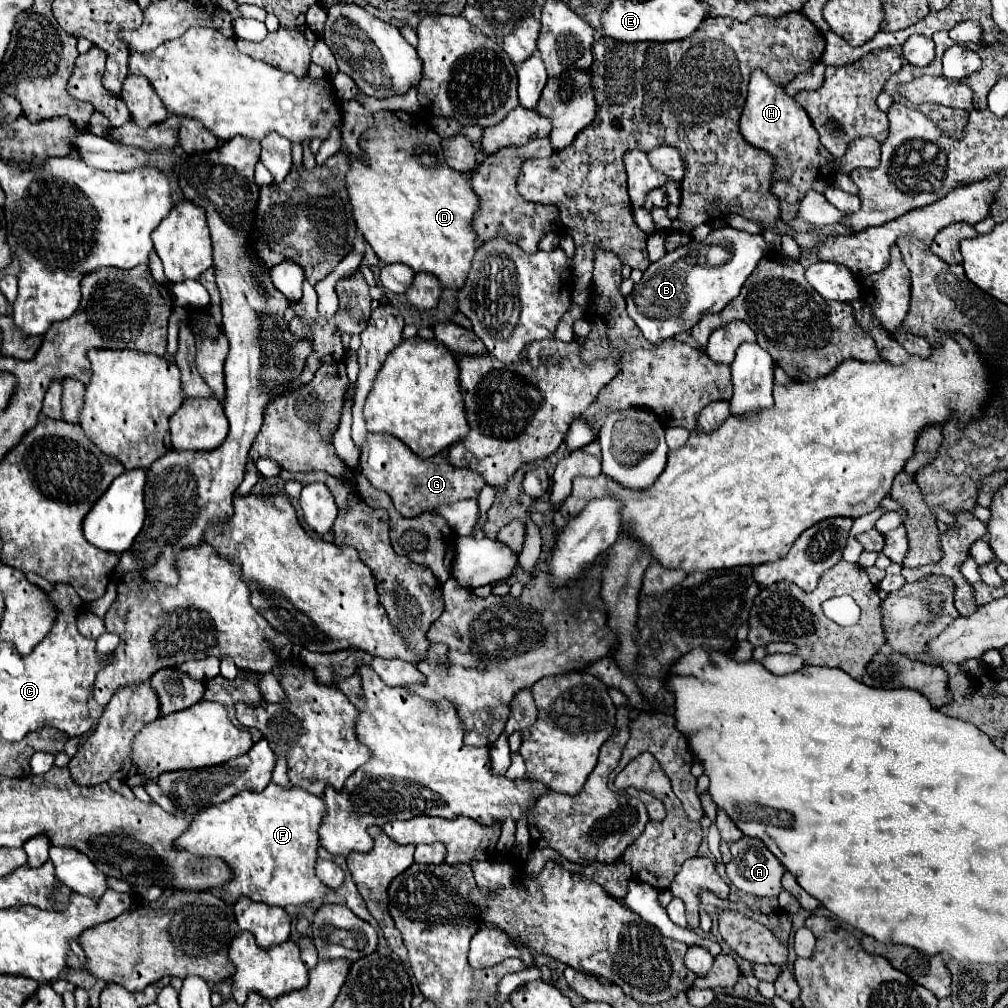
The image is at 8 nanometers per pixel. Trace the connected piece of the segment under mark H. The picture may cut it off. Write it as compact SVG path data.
M754 69L748 83L748 97L740 117L740 133L750 145L760 147L776 157L776 183L772 191L778 199L796 203L808 189L822 193L834 183L834 169L830 165L830 153L818 141L818 133L812 127L808 113L790 97L784 87L770 81L762 69Z

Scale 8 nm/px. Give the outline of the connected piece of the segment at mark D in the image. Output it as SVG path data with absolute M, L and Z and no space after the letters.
M378 111L374 117L376 127L366 129L360 137L360 147L368 155L368 163L362 163L354 155L346 175L346 189L358 229L382 263L406 263L416 273L426 271L436 275L442 289L462 289L480 245L480 239L472 229L472 219L478 211L478 195L462 173L446 165L438 133L434 133L418 115L406 111Z

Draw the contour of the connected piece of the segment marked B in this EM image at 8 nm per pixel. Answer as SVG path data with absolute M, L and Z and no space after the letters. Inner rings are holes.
M720 227L714 229L712 233L712 243L698 243L698 241L690 241L684 247L678 247L670 253L666 253L664 259L650 263L650 267L644 271L644 277L638 285L634 285L632 293L626 297L626 305L628 305L628 315L636 321L636 325L640 327L640 331L644 333L644 337L654 343L660 345L660 341L678 335L680 331L690 331L702 315L706 313L718 313L724 309L726 303L730 303L742 289L744 281L748 279L748 275L756 269L758 261L766 255L766 241L762 235L752 235L746 231L738 231L732 227Z

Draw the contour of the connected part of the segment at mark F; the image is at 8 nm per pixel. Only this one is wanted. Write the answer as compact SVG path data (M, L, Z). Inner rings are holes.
M274 781L262 793L242 791L234 799L198 813L176 847L200 857L222 857L234 871L234 879L218 889L220 897L234 903L246 895L266 905L306 905L328 899L328 887L314 875L318 829L326 815L326 803L304 789L282 789Z

